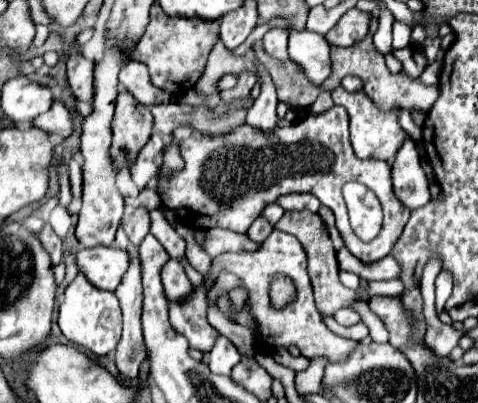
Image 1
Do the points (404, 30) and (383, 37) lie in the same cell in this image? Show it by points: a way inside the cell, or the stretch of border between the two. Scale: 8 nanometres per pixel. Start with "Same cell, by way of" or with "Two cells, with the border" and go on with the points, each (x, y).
Two cells, with the border (395, 21), (392, 25), (392, 45), (395, 50)

